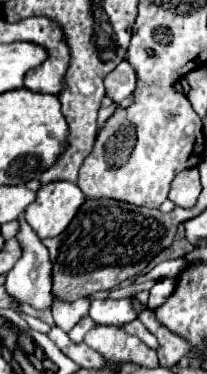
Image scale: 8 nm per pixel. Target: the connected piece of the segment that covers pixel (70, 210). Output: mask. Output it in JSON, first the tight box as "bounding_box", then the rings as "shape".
{"bounding_box":[25,181,85,239],"shape":[[[65,181],[47,183],[37,191],[35,203],[27,207],[25,221],[39,239],[57,237],[77,215],[81,203],[85,203],[85,195],[77,185]]]}

